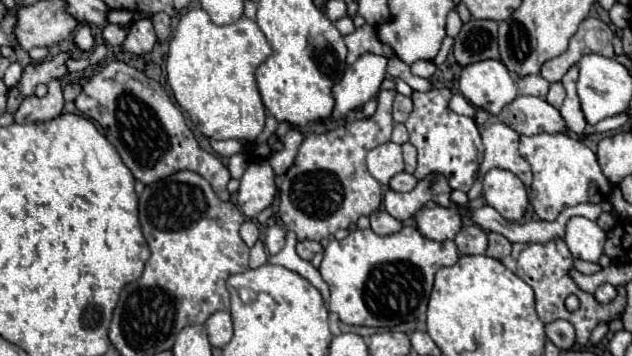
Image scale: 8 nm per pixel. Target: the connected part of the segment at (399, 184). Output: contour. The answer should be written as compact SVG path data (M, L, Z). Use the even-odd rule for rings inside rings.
M400 172L396 174L392 180L390 180L390 188L396 190L396 192L410 192L414 186L418 184L418 180L414 178L414 174L408 174L408 172Z

